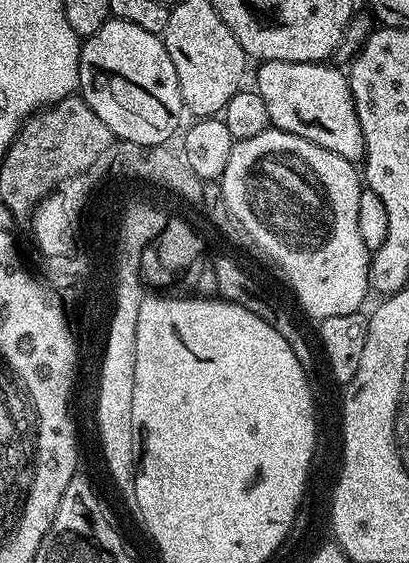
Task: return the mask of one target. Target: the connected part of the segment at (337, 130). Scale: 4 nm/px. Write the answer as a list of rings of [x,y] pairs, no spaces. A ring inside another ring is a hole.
[[[262,61],[257,69],[255,88],[267,104],[269,121],[274,128],[299,135],[354,163],[362,160],[365,144],[349,78],[342,70],[320,61]]]

